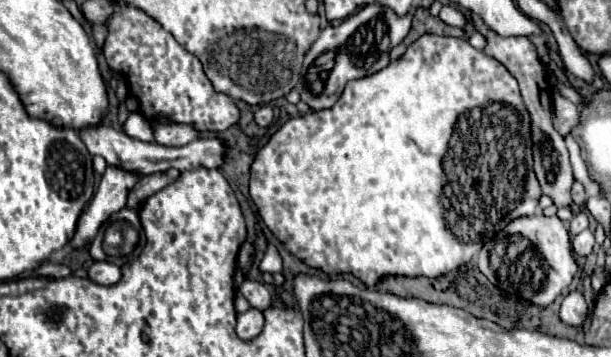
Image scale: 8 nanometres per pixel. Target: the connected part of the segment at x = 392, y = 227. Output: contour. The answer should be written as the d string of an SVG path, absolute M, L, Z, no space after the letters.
M423 34L419 40L415 40L407 52L397 58L395 62L391 62L387 68L379 70L377 74L353 80L345 86L343 96L337 100L335 106L319 110L319 112L309 112L305 116L287 120L271 138L269 142L257 152L253 164L251 164L251 174L249 174L249 196L257 206L257 212L261 216L261 220L265 222L265 226L275 234L275 238L293 254L297 256L301 262L305 262L307 266L321 270L325 274L353 274L357 276L365 286L373 288L377 286L377 282L381 282L381 278L389 276L389 274L397 274L397 276L427 276L427 278L439 278L445 276L447 272L459 268L461 264L469 263L475 254L481 249L481 242L473 242L473 244L461 244L457 242L457 238L453 238L445 226L445 218L443 218L443 206L439 202L441 190L445 186L445 174L443 174L443 156L449 148L449 140L455 128L455 122L459 118L459 112L465 112L469 108L475 106L485 106L489 102L503 102L509 104L513 108L505 108L507 112L527 112L517 80L509 74L509 70L497 62L495 58L489 58L487 54L483 54L483 50L473 48L467 38L451 38L451 36L435 36L435 34Z

